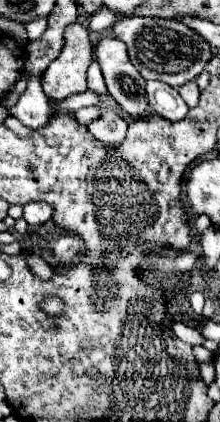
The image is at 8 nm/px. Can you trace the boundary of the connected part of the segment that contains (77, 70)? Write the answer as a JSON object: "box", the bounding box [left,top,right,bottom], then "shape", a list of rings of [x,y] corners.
{"box":[42,22,92,100],"shape":[[[80,22],[64,30],[64,46],[42,74],[42,88],[50,100],[64,100],[86,90],[86,68],[92,62],[92,44]]]}

